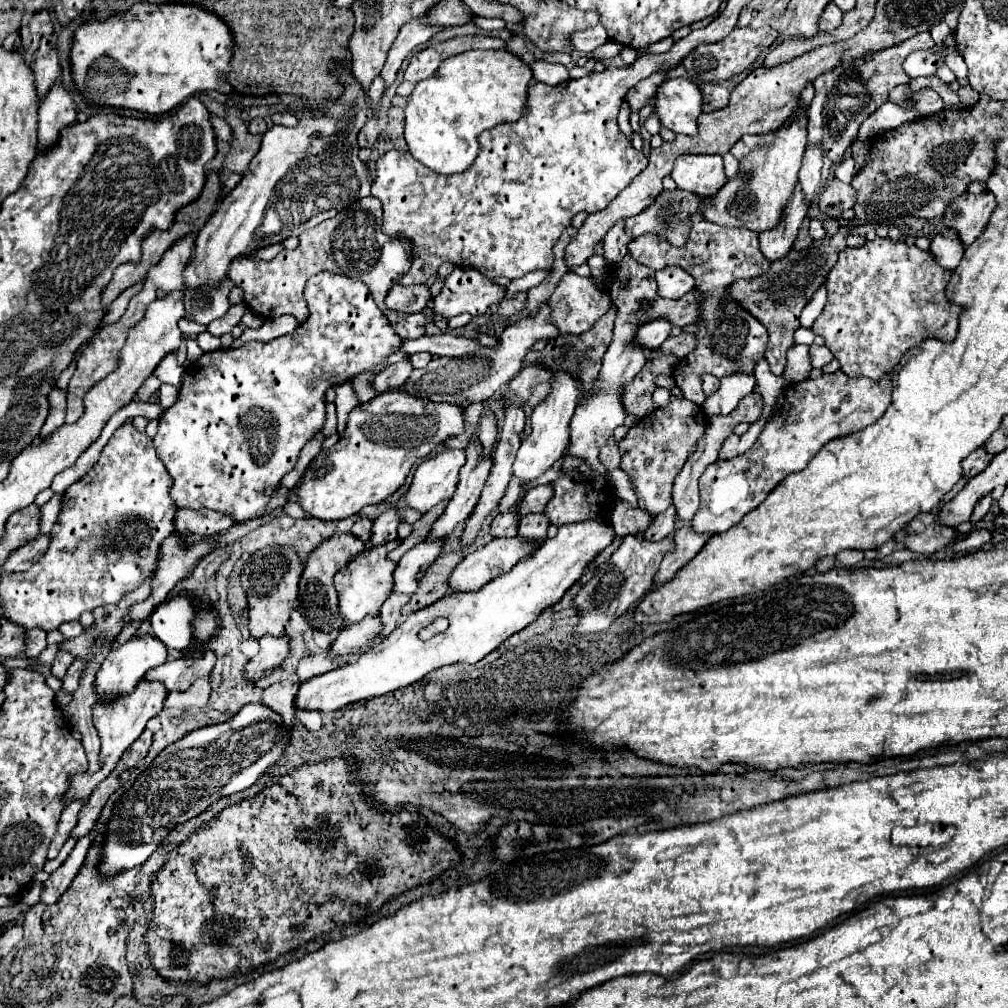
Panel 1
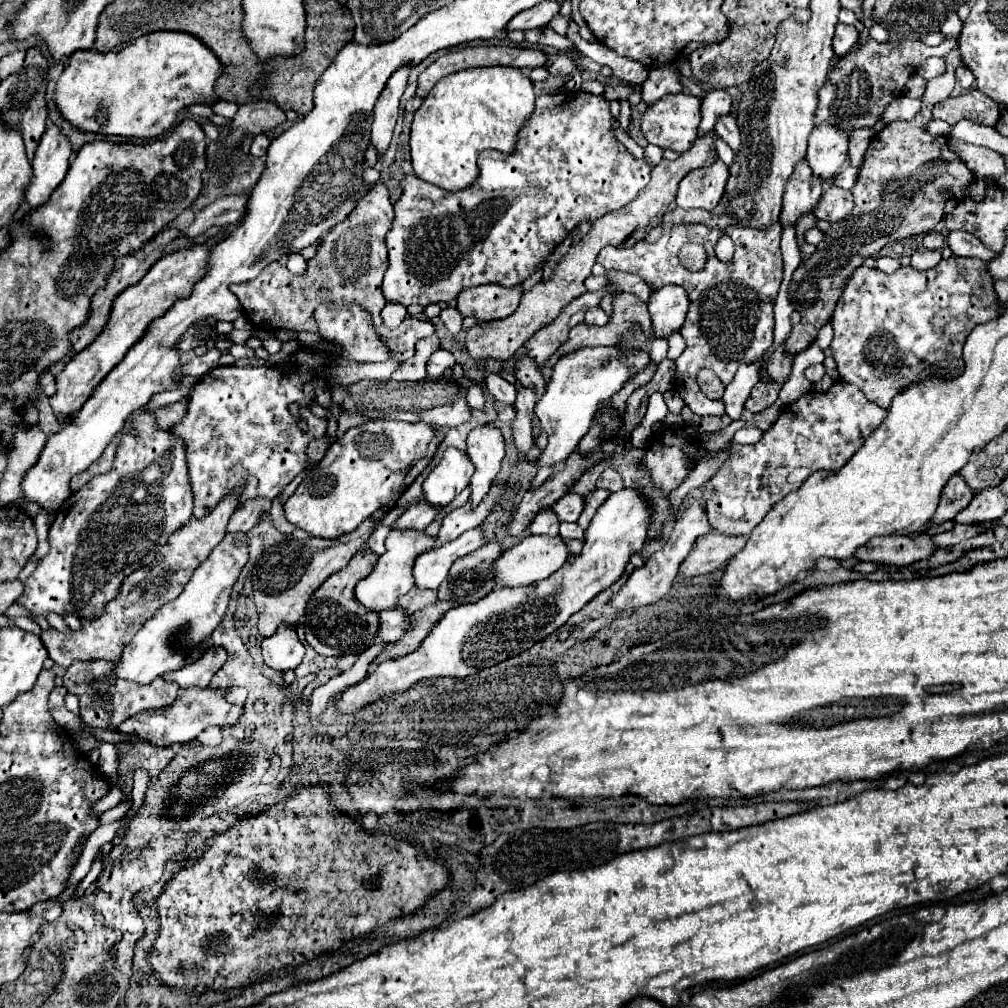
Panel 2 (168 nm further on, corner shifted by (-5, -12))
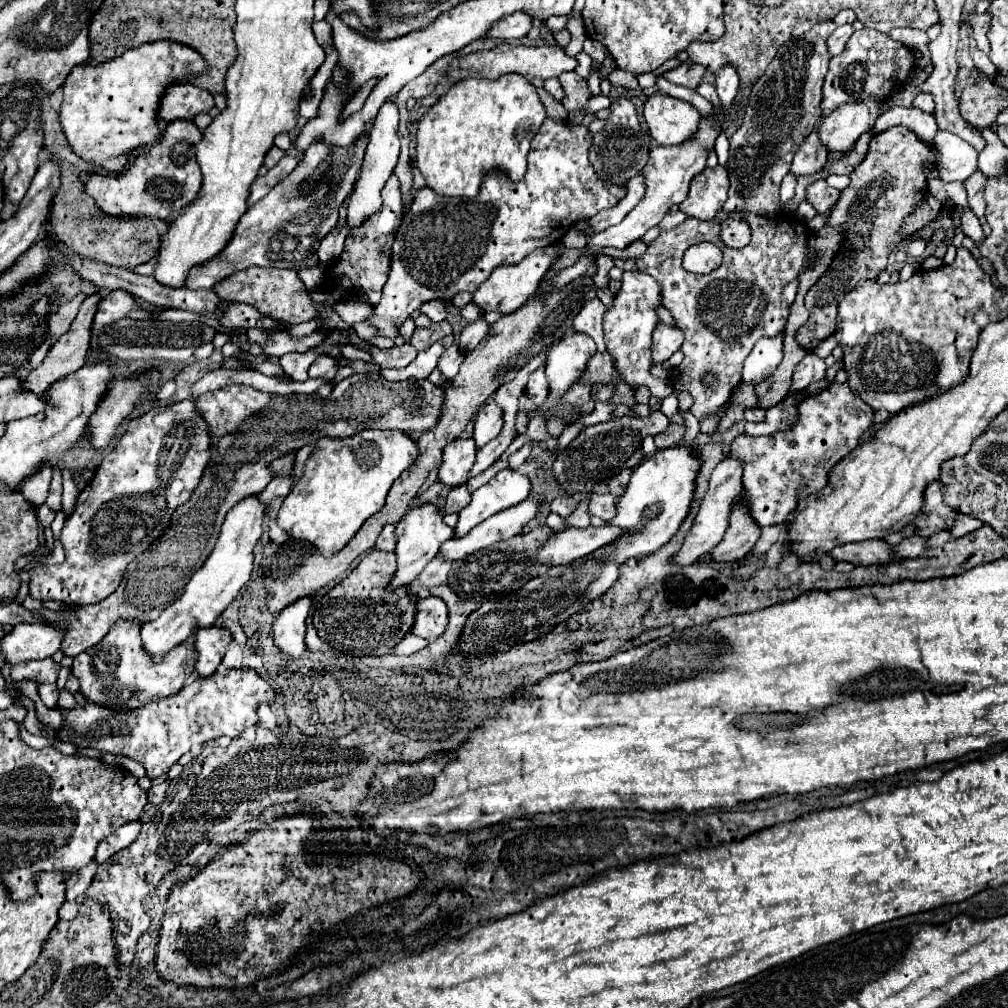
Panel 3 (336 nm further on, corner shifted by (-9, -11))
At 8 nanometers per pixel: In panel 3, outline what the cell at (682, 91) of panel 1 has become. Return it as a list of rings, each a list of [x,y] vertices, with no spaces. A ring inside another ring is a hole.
[[[656,93],[650,95],[644,105],[644,119],[648,123],[650,135],[658,145],[680,145],[682,141],[690,139],[700,121],[700,113],[694,105]]]

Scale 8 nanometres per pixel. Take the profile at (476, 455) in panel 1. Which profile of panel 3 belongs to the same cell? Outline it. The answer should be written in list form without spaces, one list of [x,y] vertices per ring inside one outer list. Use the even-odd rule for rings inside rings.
[[[488,401],[480,407],[480,411],[476,415],[476,421],[474,421],[476,447],[486,445],[488,441],[492,441],[502,431],[502,425],[504,425],[502,415],[504,415],[502,407],[496,405],[494,401]]]

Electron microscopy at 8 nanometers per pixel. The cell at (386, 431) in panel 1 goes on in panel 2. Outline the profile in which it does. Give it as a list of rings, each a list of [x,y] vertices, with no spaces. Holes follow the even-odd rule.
[[[370,420],[350,428],[342,440],[336,440],[326,450],[320,464],[308,472],[296,492],[286,500],[286,518],[320,538],[338,538],[356,530],[364,520],[398,500],[410,468],[416,460],[426,458],[436,436],[436,428],[428,422]]]

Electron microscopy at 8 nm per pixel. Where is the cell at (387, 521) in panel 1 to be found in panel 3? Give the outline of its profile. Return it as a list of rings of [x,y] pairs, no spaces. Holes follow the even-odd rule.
[[[460,485],[456,489],[452,489],[448,495],[446,495],[446,507],[442,509],[446,515],[448,513],[458,513],[462,507],[466,507],[472,499],[472,491],[468,489],[468,485]]]

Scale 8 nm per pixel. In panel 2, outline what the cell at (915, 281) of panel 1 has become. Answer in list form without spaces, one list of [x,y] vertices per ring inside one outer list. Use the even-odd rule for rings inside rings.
[[[952,256],[948,260],[940,260],[940,264],[930,270],[900,266],[894,274],[860,266],[850,276],[848,284],[844,284],[832,314],[834,340],[830,348],[836,360],[836,370],[840,372],[840,378],[856,384],[868,400],[876,402],[880,408],[888,408],[898,392],[912,382],[924,380],[934,368],[950,376],[958,376],[964,370],[962,344],[966,336],[974,326],[992,320],[996,314],[998,298],[992,288],[992,280],[986,276],[986,262],[978,258]]]

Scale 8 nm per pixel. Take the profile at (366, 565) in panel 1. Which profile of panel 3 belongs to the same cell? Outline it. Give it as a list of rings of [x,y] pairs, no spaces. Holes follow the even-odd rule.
[[[422,503],[412,507],[402,521],[396,525],[396,557],[398,557],[398,569],[396,575],[390,583],[390,589],[402,587],[402,585],[410,585],[420,571],[434,559],[434,555],[440,551],[440,545],[448,539],[454,537],[454,529],[450,529],[444,521],[442,521],[442,513],[438,511],[438,507],[434,503]]]

